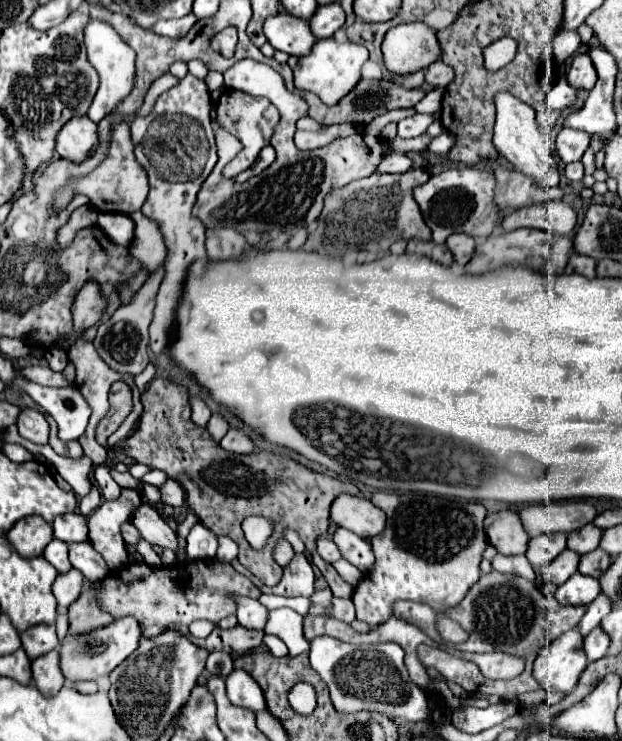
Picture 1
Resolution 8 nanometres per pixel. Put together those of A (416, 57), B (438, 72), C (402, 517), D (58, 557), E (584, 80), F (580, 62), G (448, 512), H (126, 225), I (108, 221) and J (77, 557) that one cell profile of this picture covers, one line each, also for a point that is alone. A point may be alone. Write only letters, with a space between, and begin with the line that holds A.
A
B
C G
D
E F
H I
J

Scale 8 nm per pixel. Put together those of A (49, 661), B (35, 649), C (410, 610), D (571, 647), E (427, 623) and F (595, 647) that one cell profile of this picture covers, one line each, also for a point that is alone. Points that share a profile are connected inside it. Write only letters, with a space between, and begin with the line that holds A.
A
B
C E
D
F

